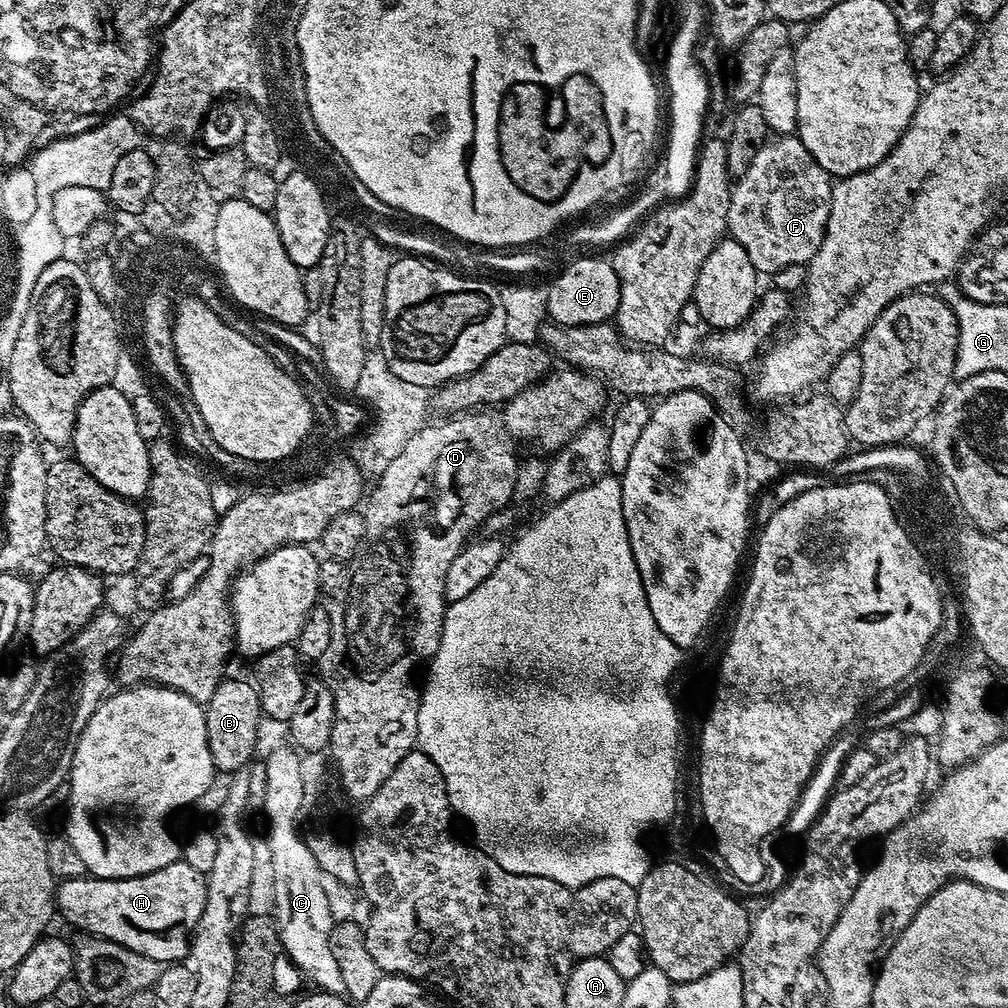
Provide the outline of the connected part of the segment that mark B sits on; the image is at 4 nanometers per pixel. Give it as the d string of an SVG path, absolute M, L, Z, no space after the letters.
M225 678L220 685L210 694L208 703L203 705L206 718L206 742L210 746L210 758L214 762L217 773L229 774L245 767L253 759L252 751L256 748L256 731L260 728L262 713L260 711L260 699L256 693L255 683L244 680L231 680Z

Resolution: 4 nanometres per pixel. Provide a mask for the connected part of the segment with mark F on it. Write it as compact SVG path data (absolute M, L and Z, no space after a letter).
M773 135L765 140L762 150L754 154L750 170L739 173L737 180L740 181L731 185L727 235L736 240L742 250L746 250L757 273L771 274L782 270L782 266L807 264L814 258L814 254L818 254L818 246L822 246L822 238L826 234L830 218L834 180L826 170L822 170L822 166L818 166L818 162L814 162L810 150L806 150L799 136Z

